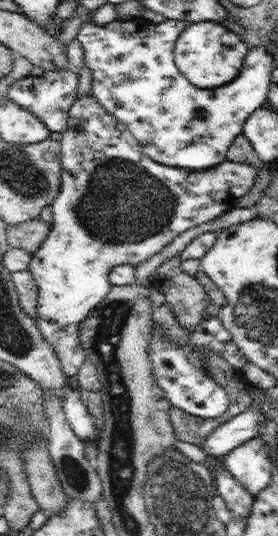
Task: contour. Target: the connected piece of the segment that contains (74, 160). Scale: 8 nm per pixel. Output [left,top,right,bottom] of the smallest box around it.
[29,92,260,377]

